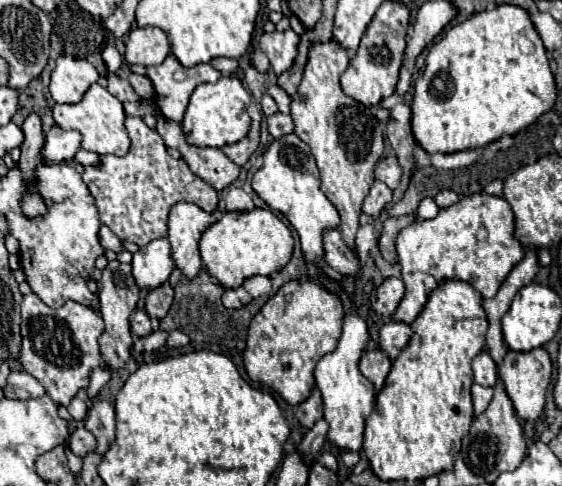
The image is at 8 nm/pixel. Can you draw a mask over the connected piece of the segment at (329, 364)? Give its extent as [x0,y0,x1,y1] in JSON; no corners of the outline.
[314,277,374,451]

